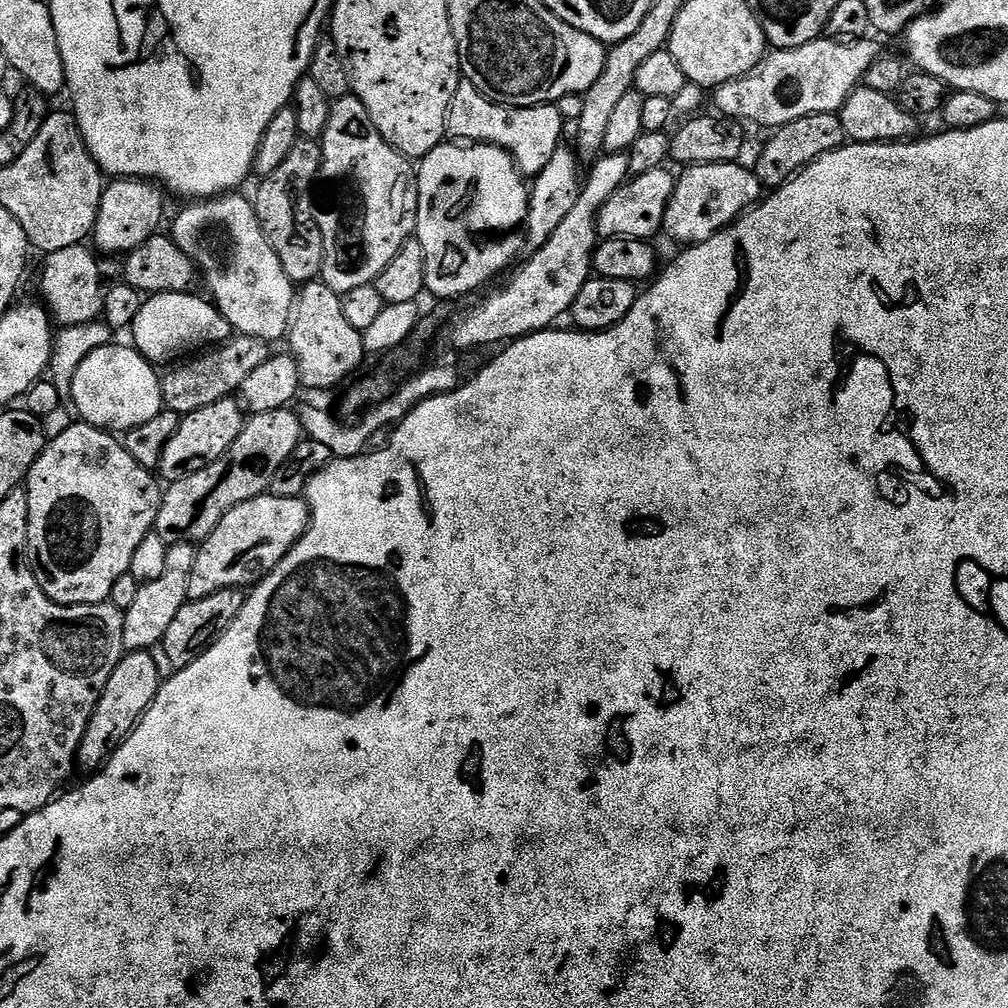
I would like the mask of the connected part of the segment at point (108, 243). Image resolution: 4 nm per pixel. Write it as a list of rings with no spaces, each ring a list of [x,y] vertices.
[[[116,178],[105,183],[91,239],[108,256],[123,257],[161,231],[165,193],[147,178]]]

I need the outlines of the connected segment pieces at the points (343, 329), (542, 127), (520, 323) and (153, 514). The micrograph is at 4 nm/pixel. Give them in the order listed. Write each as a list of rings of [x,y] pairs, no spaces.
[[[322,282],[306,284],[299,289],[292,322],[288,325],[286,333],[287,344],[287,351],[296,359],[301,385],[305,389],[317,388],[320,392],[326,391],[327,388],[338,387],[347,376],[359,368],[366,355],[363,332],[354,330],[354,326],[350,326],[350,322],[346,319],[346,314],[342,314],[341,293],[330,290]]]
[[[462,82],[450,102],[447,135],[456,142],[493,144],[512,153],[512,161],[525,178],[534,178],[546,166],[550,155],[548,136],[560,132],[562,117],[556,104],[536,104],[533,108],[514,108],[488,100],[473,84]]]
[[[627,152],[601,155],[591,161],[589,168],[592,169],[589,172],[587,169],[578,202],[574,202],[570,214],[566,214],[565,220],[558,225],[558,230],[550,234],[546,246],[531,253],[527,257],[529,260],[507,277],[508,284],[502,285],[497,292],[490,293],[477,308],[470,309],[465,316],[460,316],[453,322],[453,349],[484,348],[487,344],[504,346],[513,340],[530,336],[533,332],[551,329],[555,325],[552,323],[559,316],[567,317],[571,313],[574,298],[578,298],[578,290],[582,290],[582,286],[586,286],[586,282],[593,275],[592,255],[596,253],[598,243],[596,215],[630,179]]]
[[[77,422],[49,439],[26,481],[28,494],[27,557],[38,586],[55,604],[103,604],[114,582],[130,572],[134,550],[156,527],[162,484],[125,450],[113,433]]]

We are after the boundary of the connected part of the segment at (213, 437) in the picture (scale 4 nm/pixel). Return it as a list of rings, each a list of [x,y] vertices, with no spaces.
[[[236,398],[219,400],[210,406],[202,406],[202,410],[194,410],[189,416],[183,417],[178,430],[174,430],[174,438],[170,438],[170,442],[166,442],[166,450],[162,450],[158,469],[159,479],[171,482],[186,478],[218,462],[234,446],[238,434],[242,434],[245,423],[245,409],[241,401]]]

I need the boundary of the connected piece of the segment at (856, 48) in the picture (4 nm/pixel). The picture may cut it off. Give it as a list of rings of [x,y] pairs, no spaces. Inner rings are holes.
[[[821,38],[806,46],[769,51],[760,65],[747,76],[726,82],[721,88],[715,89],[717,108],[715,111],[741,122],[753,120],[754,123],[768,128],[767,130],[781,128],[784,124],[794,122],[798,118],[806,118],[815,112],[839,113],[846,98],[850,98],[855,88],[861,87],[866,70],[870,70],[872,63],[882,55],[882,49],[875,44],[874,40],[869,38],[855,40],[853,44],[843,44],[837,40]]]

